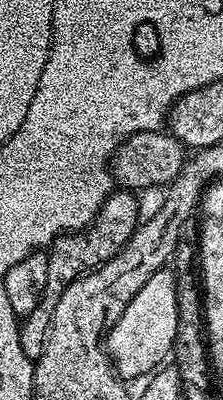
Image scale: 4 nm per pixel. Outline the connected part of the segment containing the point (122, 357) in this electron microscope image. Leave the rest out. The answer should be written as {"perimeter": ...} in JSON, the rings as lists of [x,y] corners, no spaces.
{"perimeter":[[[161,270],[147,277],[126,310],[115,317],[114,323],[106,332],[106,351],[117,376],[129,378],[128,376],[140,376],[143,372],[151,373],[161,363],[159,360],[167,352],[169,355],[173,351],[179,321],[176,276],[168,273],[168,270]]]}

